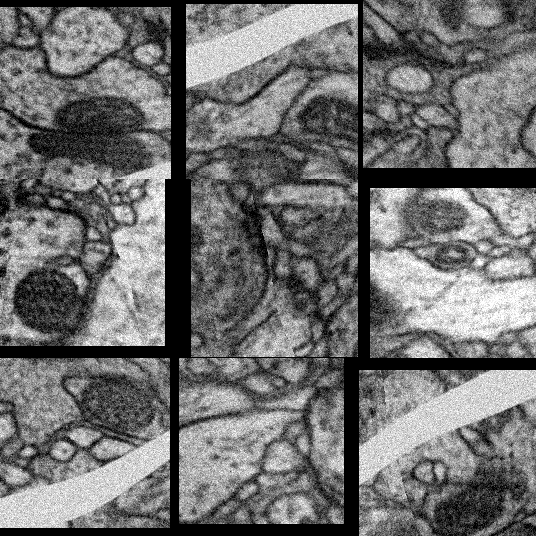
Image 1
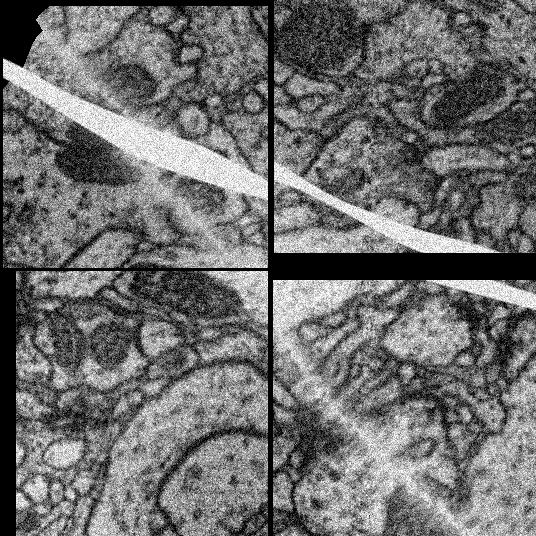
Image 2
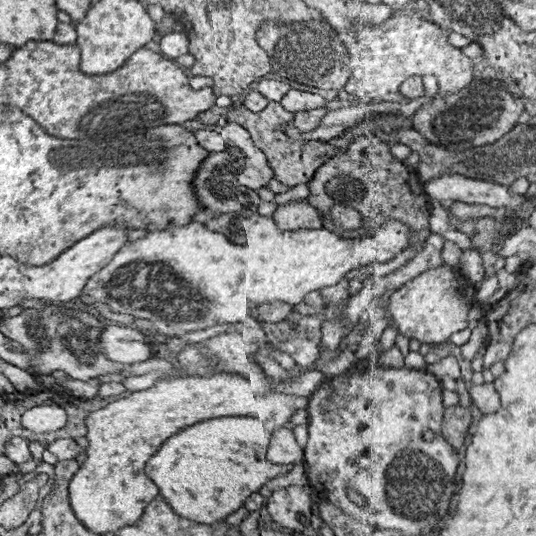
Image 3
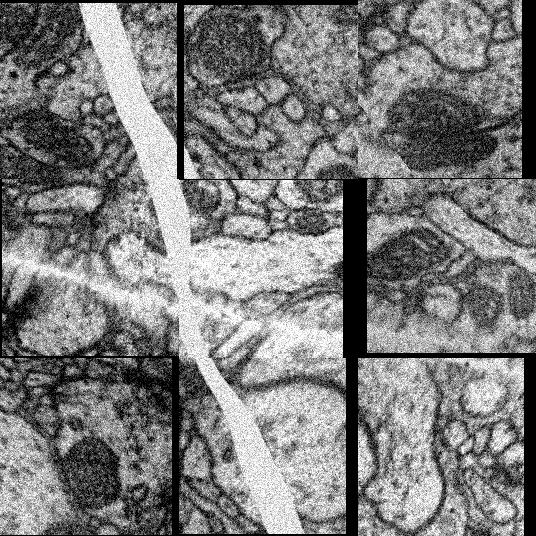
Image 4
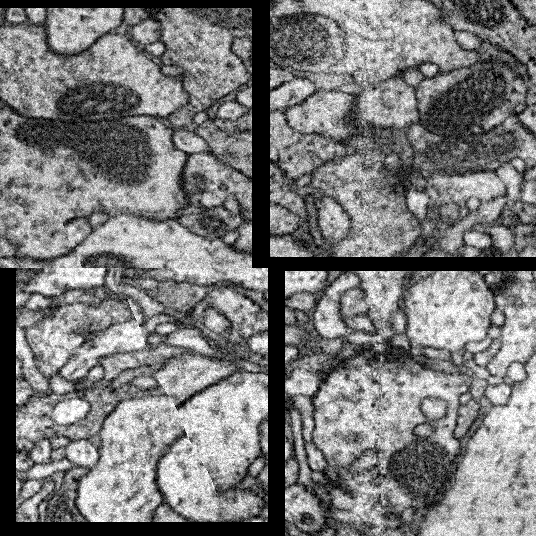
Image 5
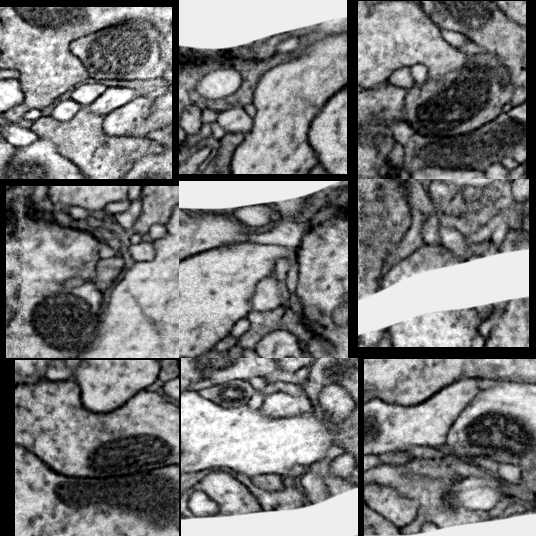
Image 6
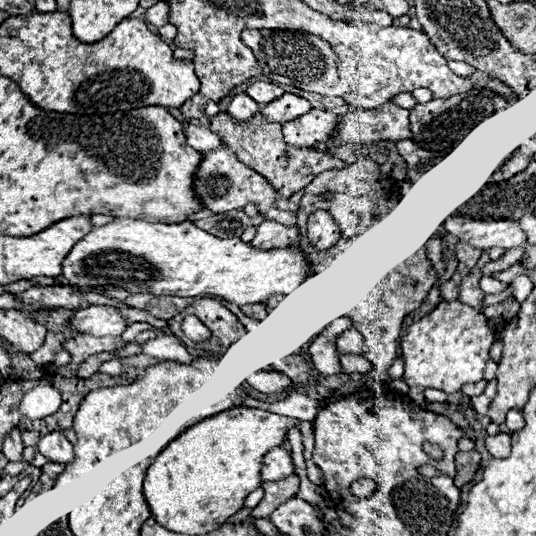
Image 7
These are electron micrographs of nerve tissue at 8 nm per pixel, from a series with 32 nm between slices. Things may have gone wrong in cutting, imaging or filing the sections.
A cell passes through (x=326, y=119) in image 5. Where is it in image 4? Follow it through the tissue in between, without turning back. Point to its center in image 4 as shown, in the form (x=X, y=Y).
(x=243, y=123)

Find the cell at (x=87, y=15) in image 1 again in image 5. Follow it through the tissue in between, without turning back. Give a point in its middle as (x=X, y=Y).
(x=77, y=16)

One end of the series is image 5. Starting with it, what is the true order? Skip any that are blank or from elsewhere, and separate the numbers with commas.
5, 7, 6, 1, 3, 4, 2

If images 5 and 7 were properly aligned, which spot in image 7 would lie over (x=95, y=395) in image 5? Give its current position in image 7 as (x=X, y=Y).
(x=65, y=384)

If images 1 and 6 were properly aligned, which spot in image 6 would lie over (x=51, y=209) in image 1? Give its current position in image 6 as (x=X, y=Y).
(x=61, y=227)

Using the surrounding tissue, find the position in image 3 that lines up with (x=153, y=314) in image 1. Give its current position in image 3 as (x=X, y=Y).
(x=524, y=504)

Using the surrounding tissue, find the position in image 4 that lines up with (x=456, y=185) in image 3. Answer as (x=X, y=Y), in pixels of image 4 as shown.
(x=76, y=196)

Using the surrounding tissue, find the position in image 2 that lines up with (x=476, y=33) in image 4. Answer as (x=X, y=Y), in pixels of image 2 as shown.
(x=80, y=14)

